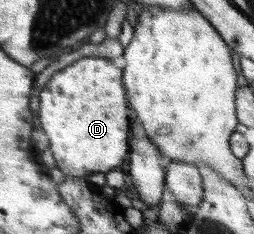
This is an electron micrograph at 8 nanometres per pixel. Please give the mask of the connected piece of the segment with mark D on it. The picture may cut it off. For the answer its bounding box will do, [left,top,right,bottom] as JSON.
[39,58,129,178]

